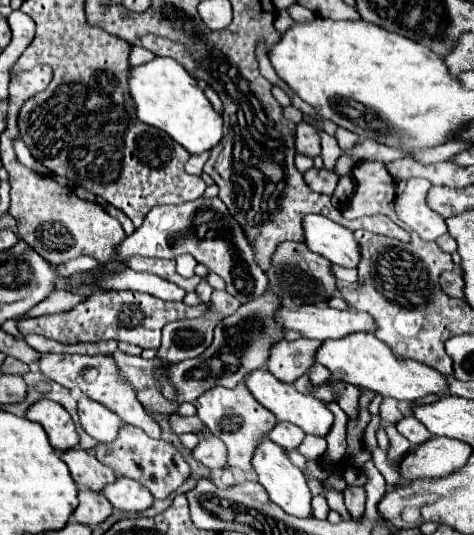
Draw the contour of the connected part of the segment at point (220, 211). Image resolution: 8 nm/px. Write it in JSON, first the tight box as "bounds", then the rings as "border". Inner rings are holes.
{"bounds":[117,197,267,303],"border":[[[199,197],[181,205],[153,207],[147,213],[143,225],[135,229],[135,233],[129,235],[117,249],[119,257],[141,255],[175,259],[185,253],[193,255],[195,261],[205,265],[209,271],[221,275],[227,283],[227,293],[231,293],[241,303],[247,303],[267,291],[267,275],[259,269],[259,265],[255,265],[249,241],[245,241],[241,227],[235,225],[235,219],[223,201],[219,201],[219,197]]]}

